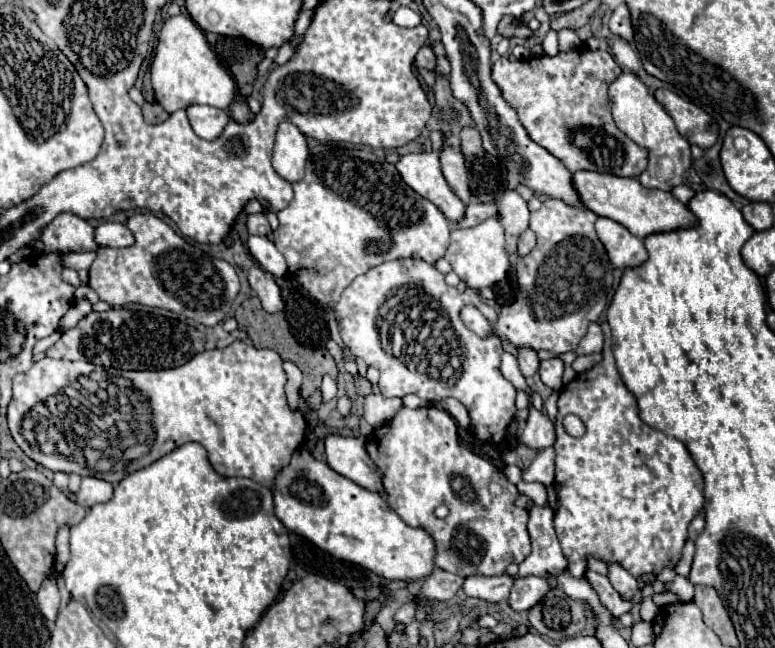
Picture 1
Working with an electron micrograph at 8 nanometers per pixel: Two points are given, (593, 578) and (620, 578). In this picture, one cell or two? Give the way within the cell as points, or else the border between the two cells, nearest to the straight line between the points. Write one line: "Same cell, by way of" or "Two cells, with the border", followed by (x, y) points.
Two cells, with the border (607, 575), (614, 589), (622, 597), (625, 597), (625, 600), (636, 598)

